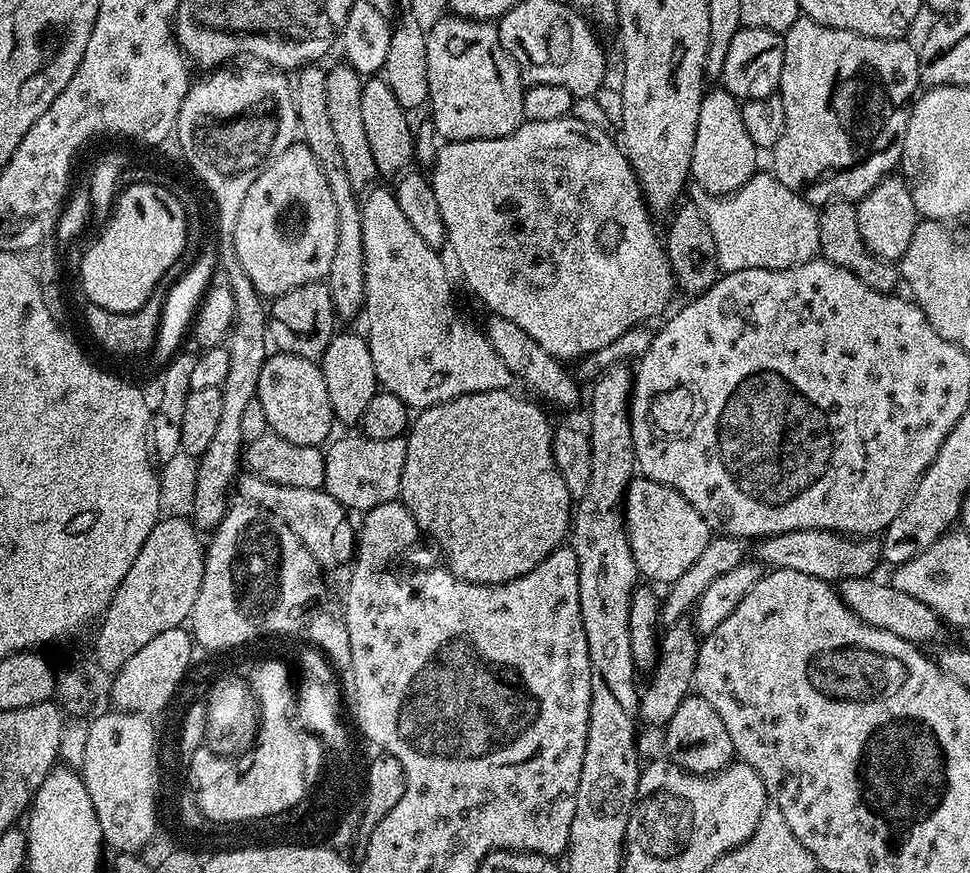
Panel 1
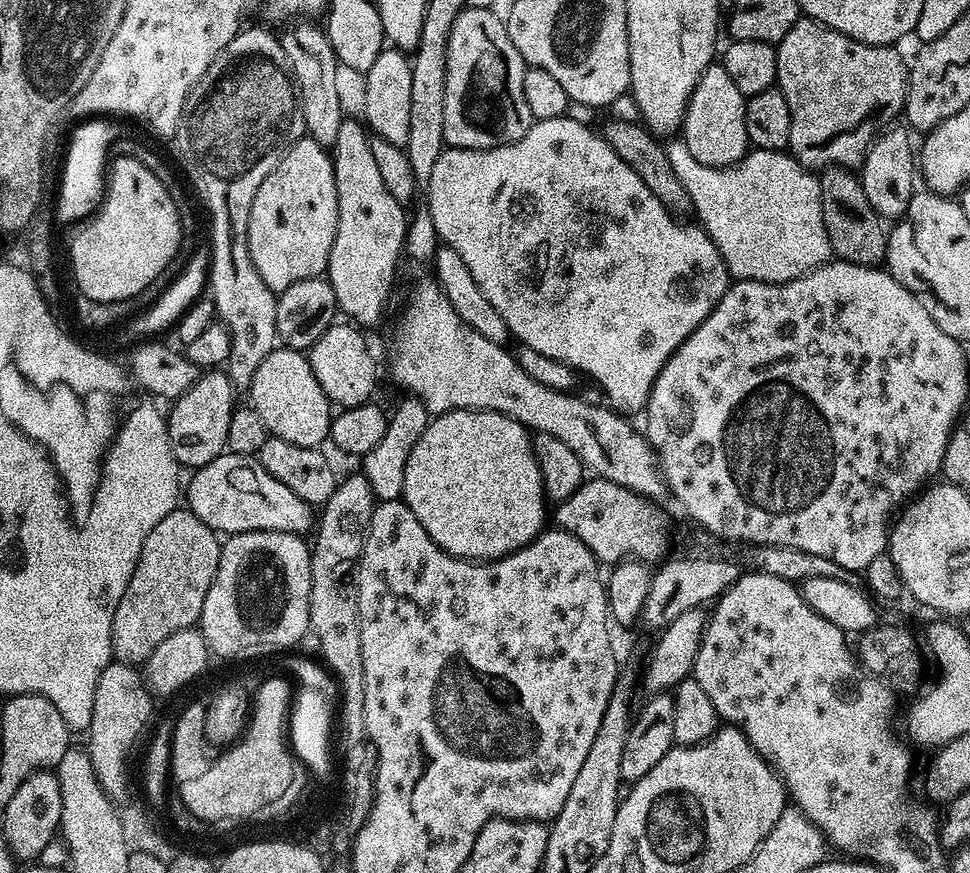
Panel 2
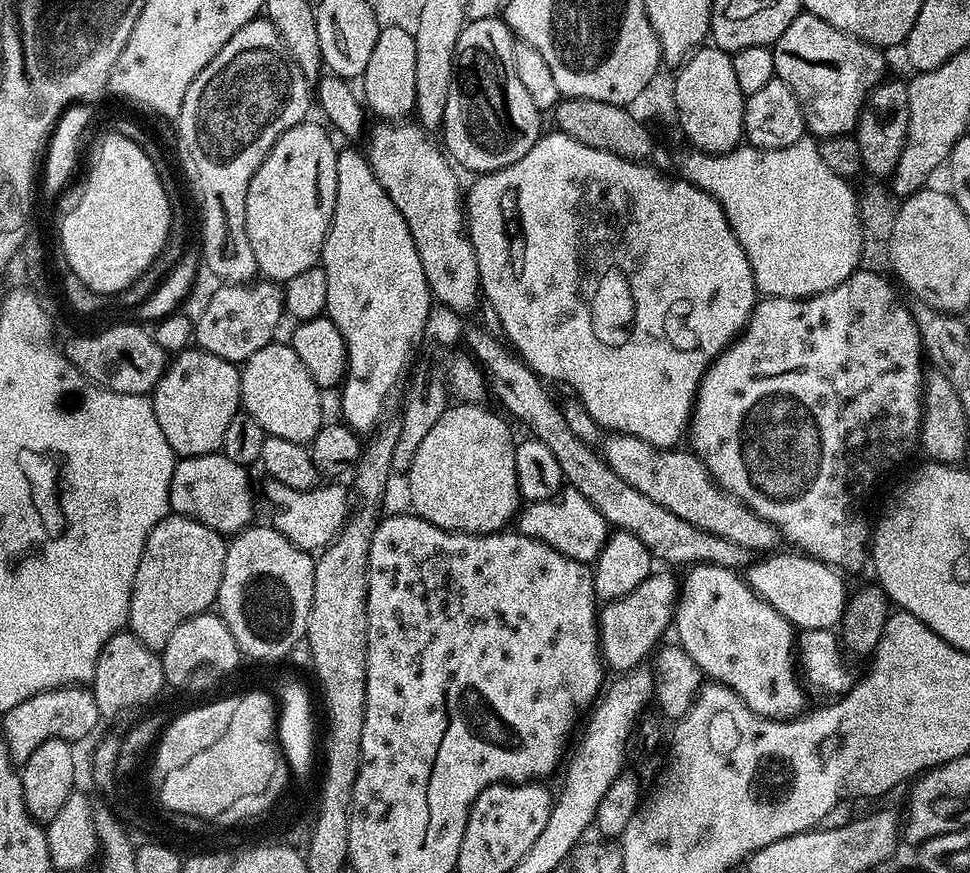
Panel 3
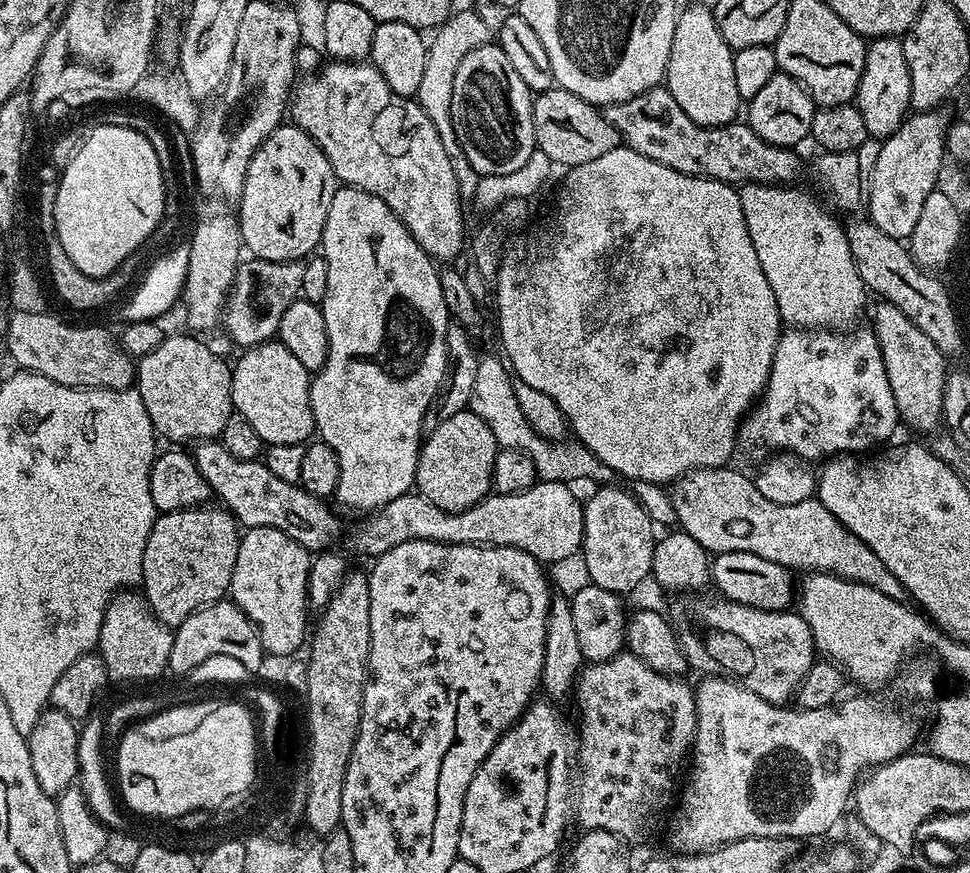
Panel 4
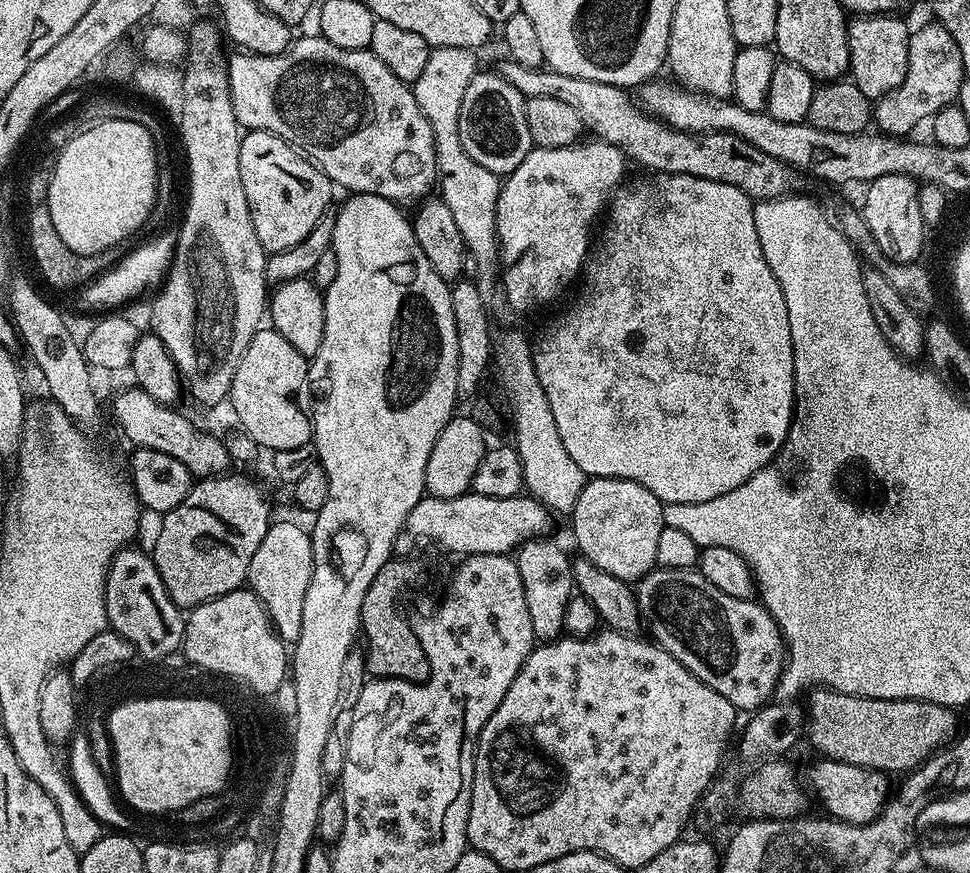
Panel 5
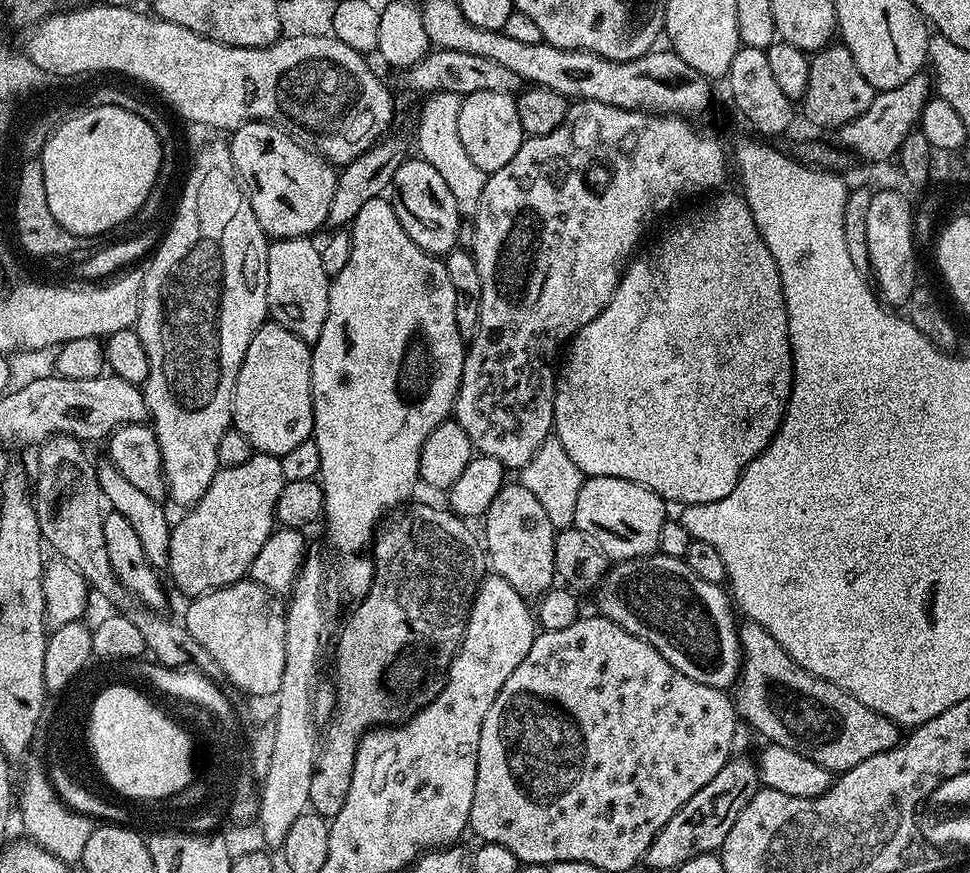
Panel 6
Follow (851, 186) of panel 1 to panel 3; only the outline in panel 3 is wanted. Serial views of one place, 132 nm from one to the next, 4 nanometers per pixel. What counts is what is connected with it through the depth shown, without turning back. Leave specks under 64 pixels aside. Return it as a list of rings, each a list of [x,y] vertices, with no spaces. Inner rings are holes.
[[[801,11],[794,22],[782,30],[771,50],[775,79],[786,82],[794,98],[798,98],[805,129],[813,137],[855,133],[864,103],[886,76],[885,53],[879,47],[847,36],[842,30],[830,26],[830,22],[822,22],[822,18]]]

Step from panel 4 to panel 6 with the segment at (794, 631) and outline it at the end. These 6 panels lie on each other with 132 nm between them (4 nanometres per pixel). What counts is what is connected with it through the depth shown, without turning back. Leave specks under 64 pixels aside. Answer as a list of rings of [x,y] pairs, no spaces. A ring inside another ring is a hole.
[[[653,554],[643,556],[641,560],[613,563],[601,580],[600,587],[595,589],[595,596],[595,611],[599,615],[622,626],[622,630],[642,638],[642,642],[654,646],[654,650],[658,650],[658,654],[662,654],[662,658],[666,658],[670,666],[682,670],[686,678],[694,678],[694,682],[702,682],[721,690],[731,689],[735,685],[740,674],[742,653],[733,601],[721,585],[698,578],[698,574],[694,574],[694,570],[690,570],[690,566],[682,558]]]

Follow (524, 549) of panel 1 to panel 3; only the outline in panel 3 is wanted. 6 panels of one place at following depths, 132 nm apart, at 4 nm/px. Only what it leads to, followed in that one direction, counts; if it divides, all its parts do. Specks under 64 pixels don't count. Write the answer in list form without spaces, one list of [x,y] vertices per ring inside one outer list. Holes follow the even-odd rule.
[[[456,402],[434,422],[426,438],[418,445],[418,454],[408,468],[408,500],[411,511],[448,532],[474,532],[486,536],[490,532],[505,531],[515,521],[521,507],[518,474],[514,470],[517,441],[512,440],[508,424],[496,412],[480,402]]]

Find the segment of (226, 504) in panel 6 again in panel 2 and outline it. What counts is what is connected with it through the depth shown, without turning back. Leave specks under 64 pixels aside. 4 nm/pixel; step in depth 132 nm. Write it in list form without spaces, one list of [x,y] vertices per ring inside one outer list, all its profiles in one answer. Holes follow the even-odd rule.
[[[178,506],[150,534],[126,586],[126,594],[114,610],[112,651],[117,661],[143,665],[178,630],[193,627],[202,614],[206,594],[216,577],[222,540],[202,518]]]

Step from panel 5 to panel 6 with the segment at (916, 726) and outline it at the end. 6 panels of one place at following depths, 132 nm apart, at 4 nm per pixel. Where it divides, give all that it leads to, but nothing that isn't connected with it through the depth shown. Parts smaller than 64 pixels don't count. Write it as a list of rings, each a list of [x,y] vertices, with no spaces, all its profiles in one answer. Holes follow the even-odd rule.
[[[745,619],[738,628],[740,634],[740,674],[734,685],[734,703],[737,713],[756,732],[761,732],[767,743],[786,746],[786,750],[794,750],[806,758],[810,758],[818,766],[827,768],[833,774],[848,772],[858,762],[866,758],[874,758],[874,754],[882,754],[899,744],[902,739],[901,729],[890,718],[870,710],[870,706],[862,706],[858,698],[854,698],[846,690],[810,674],[782,646],[778,646],[775,638],[758,622]]]

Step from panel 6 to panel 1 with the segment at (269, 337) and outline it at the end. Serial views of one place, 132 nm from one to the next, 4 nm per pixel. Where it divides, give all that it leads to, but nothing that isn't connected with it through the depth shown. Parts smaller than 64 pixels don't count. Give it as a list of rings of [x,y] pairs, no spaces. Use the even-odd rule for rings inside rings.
[[[281,351],[269,355],[262,366],[262,374],[258,374],[256,399],[262,402],[262,410],[266,410],[269,429],[286,438],[286,442],[298,442],[298,446],[320,446],[333,435],[330,394],[326,394],[326,378],[322,378],[317,361]]]

